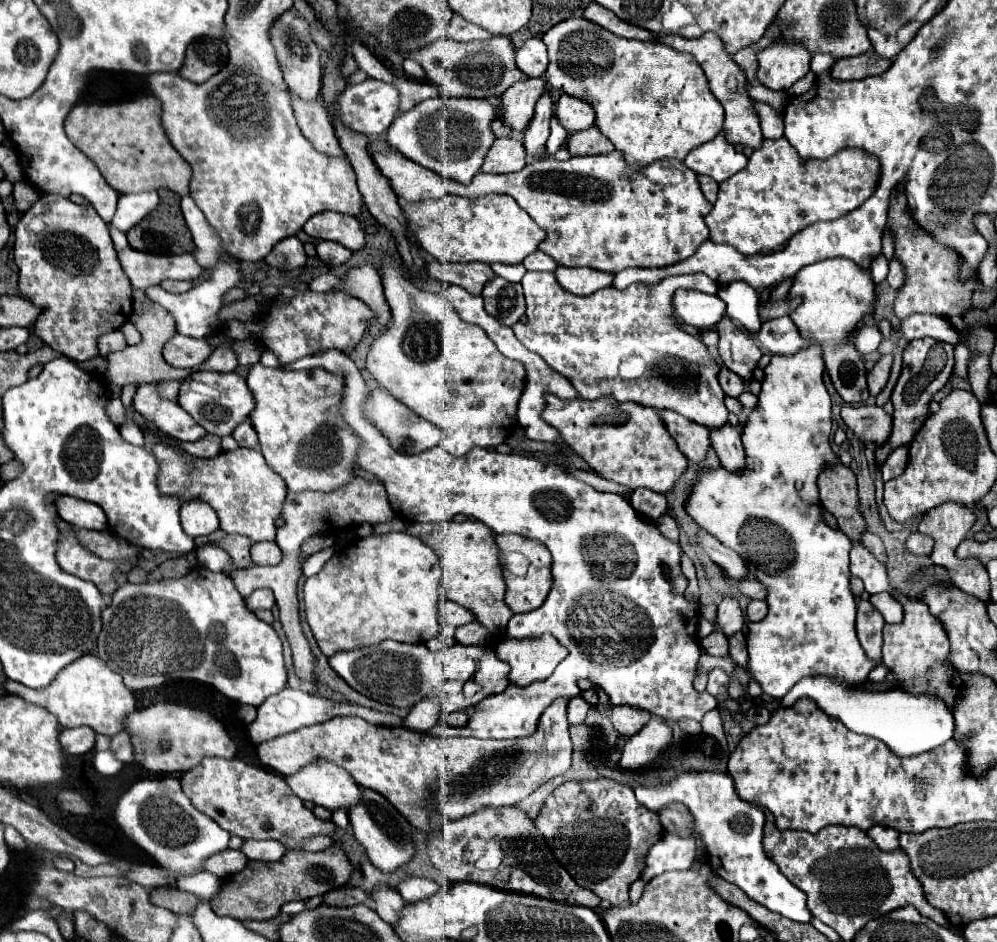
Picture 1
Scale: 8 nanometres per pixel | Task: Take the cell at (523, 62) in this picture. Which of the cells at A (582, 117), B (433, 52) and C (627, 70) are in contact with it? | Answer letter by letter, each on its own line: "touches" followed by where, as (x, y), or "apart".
A: apart
B: touches (518, 67)
C: touches (547, 55)

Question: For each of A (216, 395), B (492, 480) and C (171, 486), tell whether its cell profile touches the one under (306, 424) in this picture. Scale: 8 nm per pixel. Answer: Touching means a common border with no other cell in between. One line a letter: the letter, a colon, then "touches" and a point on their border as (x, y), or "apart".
A: touches (253, 397)
B: touches (339, 405)
C: touches (273, 469)

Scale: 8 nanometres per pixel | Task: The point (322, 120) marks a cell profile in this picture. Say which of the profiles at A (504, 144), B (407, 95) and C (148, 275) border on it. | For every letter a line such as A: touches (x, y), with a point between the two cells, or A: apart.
A: apart
B: apart
C: apart

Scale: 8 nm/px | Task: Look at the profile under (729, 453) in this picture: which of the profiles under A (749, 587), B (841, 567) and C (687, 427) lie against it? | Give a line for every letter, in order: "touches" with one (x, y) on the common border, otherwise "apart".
A: apart
B: touches (745, 459)
C: touches (710, 438)

